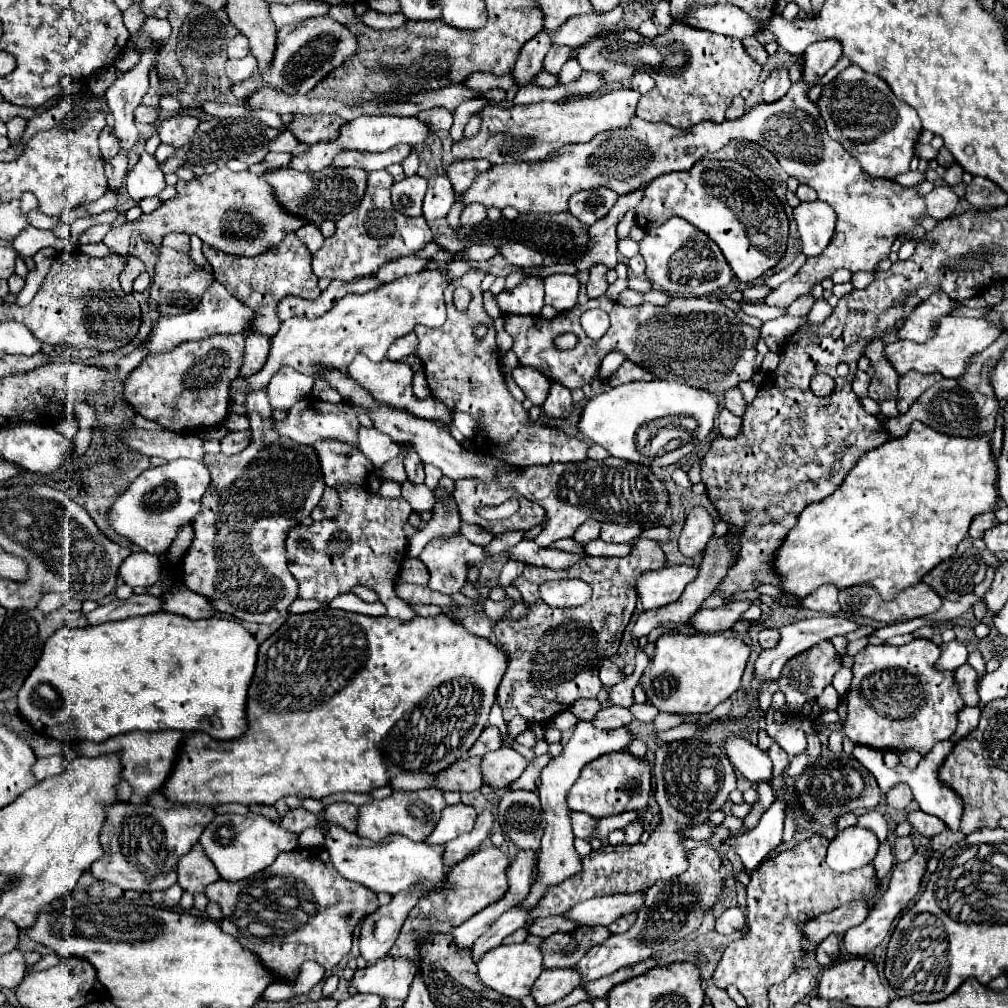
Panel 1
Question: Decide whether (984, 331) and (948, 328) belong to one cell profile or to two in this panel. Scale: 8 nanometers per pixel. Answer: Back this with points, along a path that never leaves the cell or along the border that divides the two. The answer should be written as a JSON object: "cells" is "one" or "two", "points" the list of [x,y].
{"cells":"one","points":[[966,331]]}

